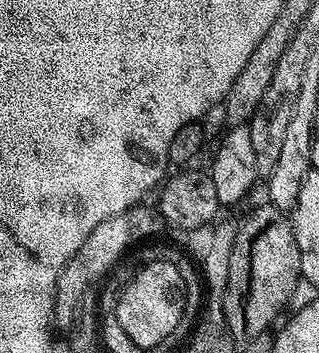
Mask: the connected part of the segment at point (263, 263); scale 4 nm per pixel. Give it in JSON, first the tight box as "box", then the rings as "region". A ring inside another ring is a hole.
{"box":[245,217,301,336],"region":[[[281,217],[276,222],[266,225],[262,233],[252,243],[250,253],[250,293],[246,297],[245,336],[265,334],[268,326],[286,311],[294,285],[301,279],[300,254],[294,229],[287,218]]]}

